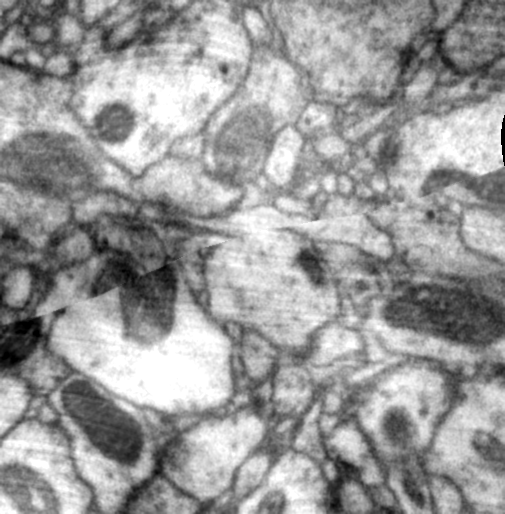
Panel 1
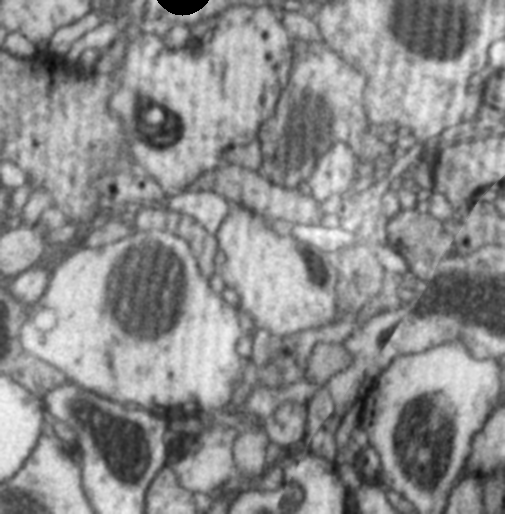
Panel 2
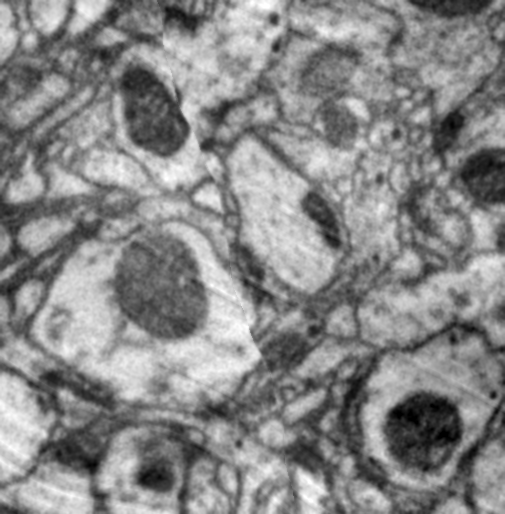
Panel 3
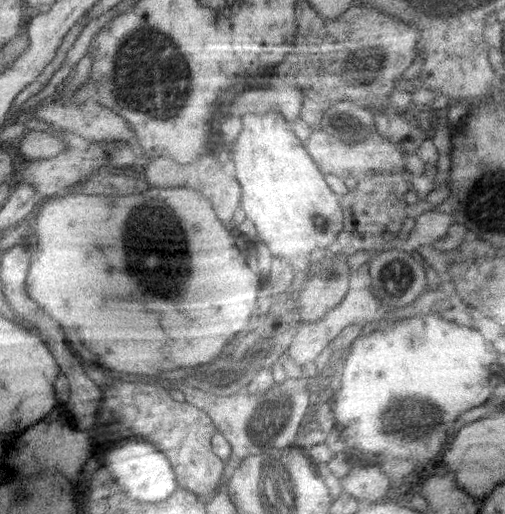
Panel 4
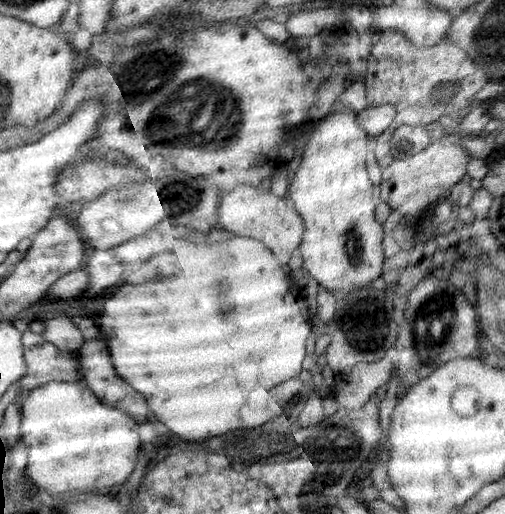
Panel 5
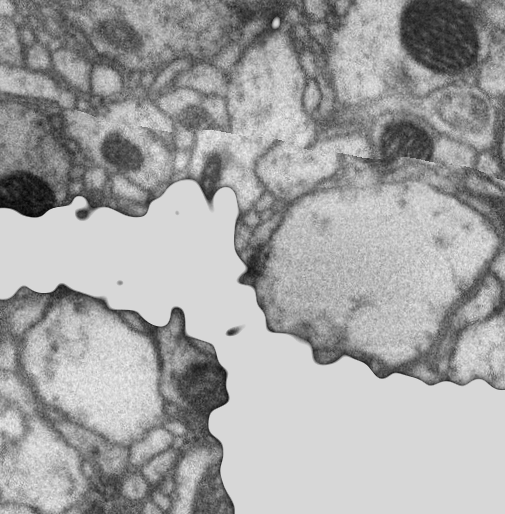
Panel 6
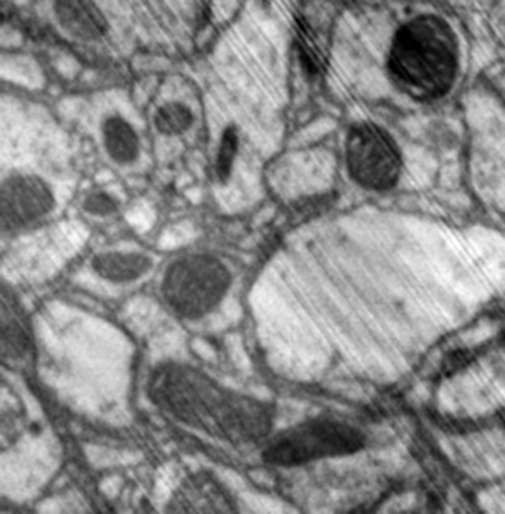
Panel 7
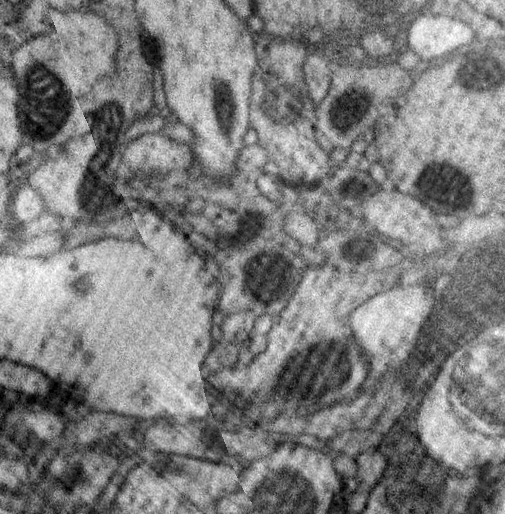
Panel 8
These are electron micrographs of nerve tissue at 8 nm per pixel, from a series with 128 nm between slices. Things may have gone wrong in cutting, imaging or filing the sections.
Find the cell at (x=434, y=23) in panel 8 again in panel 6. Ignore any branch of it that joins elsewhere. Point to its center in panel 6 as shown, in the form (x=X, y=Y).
(x=22, y=82)

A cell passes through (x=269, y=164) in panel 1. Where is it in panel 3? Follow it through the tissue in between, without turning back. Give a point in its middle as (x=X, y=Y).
(x=340, y=121)

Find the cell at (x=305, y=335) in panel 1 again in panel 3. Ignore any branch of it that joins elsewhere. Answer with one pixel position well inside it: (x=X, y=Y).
(x=295, y=229)

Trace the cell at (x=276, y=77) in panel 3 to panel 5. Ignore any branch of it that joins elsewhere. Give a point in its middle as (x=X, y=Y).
(x=423, y=85)

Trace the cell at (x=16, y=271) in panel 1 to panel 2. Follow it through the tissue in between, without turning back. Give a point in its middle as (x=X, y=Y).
(x=29, y=286)

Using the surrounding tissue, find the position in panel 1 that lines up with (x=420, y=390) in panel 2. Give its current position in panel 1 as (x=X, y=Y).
(x=395, y=387)

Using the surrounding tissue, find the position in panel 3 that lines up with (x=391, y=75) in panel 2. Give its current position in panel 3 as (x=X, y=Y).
(x=413, y=33)

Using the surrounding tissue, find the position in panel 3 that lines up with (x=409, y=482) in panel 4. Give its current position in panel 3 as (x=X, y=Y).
(x=416, y=497)

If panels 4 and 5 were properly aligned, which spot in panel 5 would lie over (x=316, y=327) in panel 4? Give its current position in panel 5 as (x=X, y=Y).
(x=360, y=380)

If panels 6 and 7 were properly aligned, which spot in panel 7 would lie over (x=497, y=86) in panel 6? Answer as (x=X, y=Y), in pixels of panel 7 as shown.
(x=474, y=112)

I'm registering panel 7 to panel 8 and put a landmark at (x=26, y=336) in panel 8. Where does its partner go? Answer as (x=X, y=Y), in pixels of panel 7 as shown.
(x=457, y=296)

